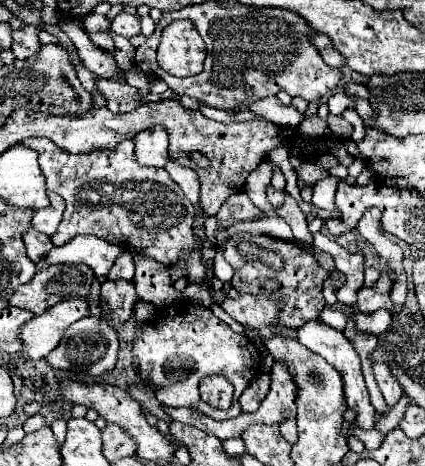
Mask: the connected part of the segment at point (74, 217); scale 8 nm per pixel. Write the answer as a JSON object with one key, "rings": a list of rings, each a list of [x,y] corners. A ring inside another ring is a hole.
{"rings":[[[27,138],[23,144],[39,154],[39,168],[47,180],[47,190],[65,200],[63,220],[51,236],[55,246],[63,246],[79,234],[93,234],[123,246],[123,250],[147,254],[165,266],[181,260],[191,268],[193,280],[203,280],[199,244],[191,232],[193,206],[185,200],[167,170],[137,164],[133,140],[123,140],[113,150],[95,150],[89,154],[69,154],[47,138]],[[131,182],[153,182],[153,186],[129,186]]]}

